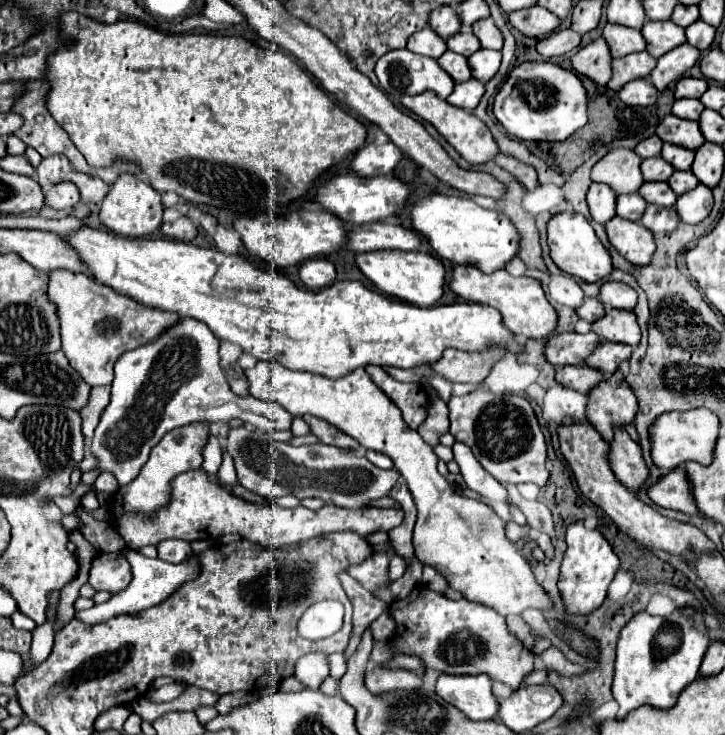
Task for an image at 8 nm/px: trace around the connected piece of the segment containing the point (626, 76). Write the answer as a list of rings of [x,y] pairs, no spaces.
[[[635,52],[635,54],[627,54],[623,58],[613,60],[613,76],[607,84],[607,88],[611,90],[621,90],[627,82],[637,80],[637,78],[647,78],[651,74],[651,70],[655,68],[657,60],[653,56],[649,56],[647,52]]]

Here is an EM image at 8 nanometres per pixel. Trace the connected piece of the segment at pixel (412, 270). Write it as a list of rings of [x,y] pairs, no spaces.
[[[375,250],[375,252],[363,252],[355,256],[355,262],[359,270],[385,294],[397,296],[409,304],[415,306],[433,306],[441,294],[443,294],[443,282],[445,282],[445,268],[439,258],[413,250]]]

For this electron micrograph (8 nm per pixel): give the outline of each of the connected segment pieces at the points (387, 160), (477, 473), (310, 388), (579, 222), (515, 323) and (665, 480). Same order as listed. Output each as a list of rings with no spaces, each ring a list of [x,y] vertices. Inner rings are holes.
[[[389,142],[385,146],[365,144],[349,160],[349,170],[361,178],[385,176],[397,166],[399,160],[401,160],[401,150],[393,142]]]
[[[455,442],[453,452],[455,452],[455,462],[461,468],[461,476],[465,478],[467,488],[485,496],[491,502],[503,502],[503,504],[511,502],[505,486],[501,486],[491,474],[483,470],[483,466],[479,466],[477,458],[471,454],[471,450],[467,450],[467,446],[463,446],[461,442]]]
[[[261,360],[255,368],[245,370],[245,376],[251,380],[251,396],[277,402],[293,416],[319,416],[355,438],[363,448],[383,452],[393,460],[395,470],[407,480],[419,510],[413,534],[415,556],[421,564],[441,572],[467,600],[485,604],[501,616],[521,614],[525,608],[551,608],[551,600],[535,580],[531,566],[515,544],[505,538],[503,520],[487,504],[453,492],[451,484],[437,472],[439,458],[435,458],[433,448],[419,432],[403,422],[399,408],[371,382],[363,368],[329,380],[317,374],[289,370],[273,360]]]
[[[561,212],[561,214],[555,214],[547,222],[547,244],[551,250],[551,260],[563,272],[577,276],[577,278],[583,278],[585,282],[599,282],[605,276],[609,276],[613,270],[609,252],[599,242],[599,238],[595,236],[595,230],[585,220],[585,216],[581,216],[577,212]]]
[[[455,264],[449,288],[467,302],[497,308],[501,312],[503,324],[517,336],[547,338],[557,326],[557,312],[547,302],[545,292],[543,292],[539,280],[535,280],[535,278],[527,278],[527,276],[515,278],[515,276],[509,276],[505,270],[495,270],[491,274],[483,274],[481,270],[475,270],[475,266]]]
[[[681,468],[661,474],[661,478],[653,486],[649,486],[647,494],[661,508],[679,510],[685,514],[699,514],[691,496],[691,486],[687,486],[687,476]]]

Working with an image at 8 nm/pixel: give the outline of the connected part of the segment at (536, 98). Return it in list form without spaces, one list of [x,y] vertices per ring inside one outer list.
[[[523,62],[497,92],[493,114],[503,128],[519,140],[567,140],[587,124],[587,94],[575,72],[551,62]]]

